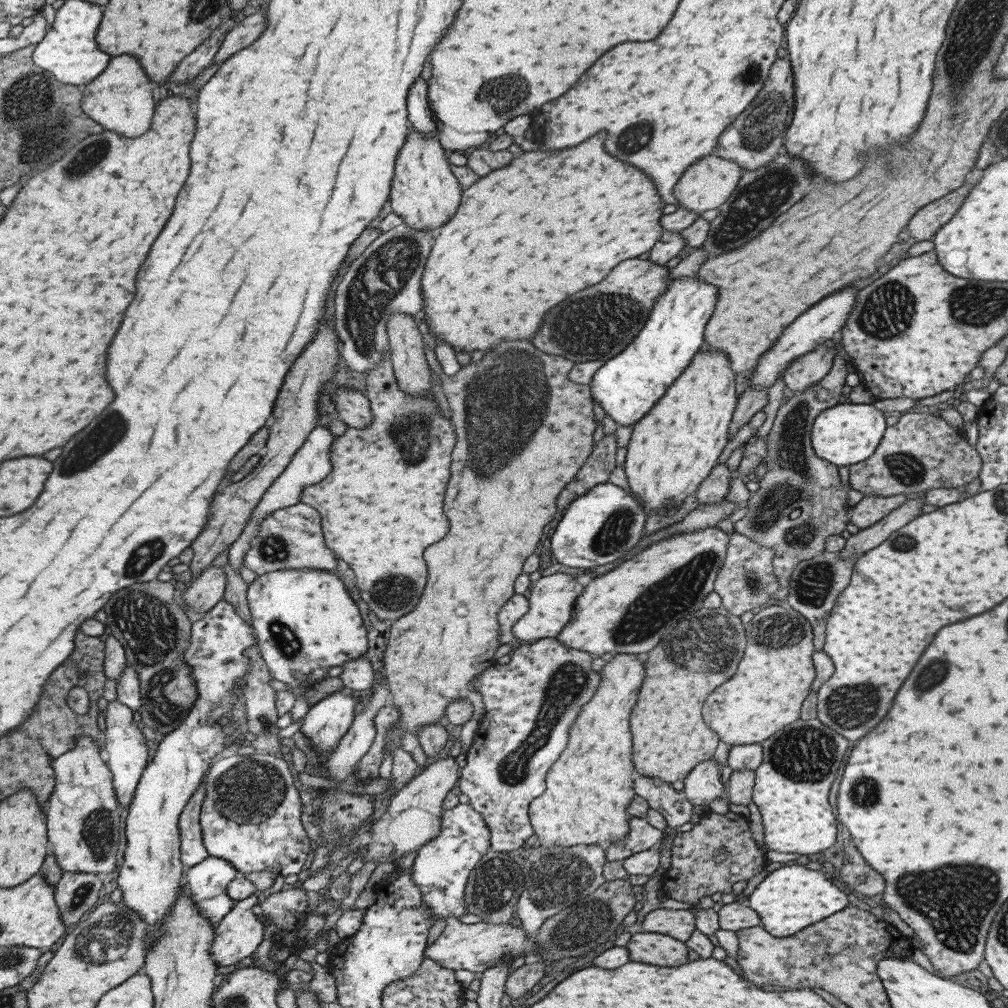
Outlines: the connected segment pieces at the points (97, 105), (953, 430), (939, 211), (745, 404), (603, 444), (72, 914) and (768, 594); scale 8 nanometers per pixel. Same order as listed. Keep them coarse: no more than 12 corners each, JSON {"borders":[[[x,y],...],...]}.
{"borders":[[[130,54],[82,86],[81,109],[106,131],[150,128],[154,86]],[[904,413],[849,466],[866,496],[962,489],[983,466],[962,428]],[[972,184],[916,211],[907,232],[930,241],[956,214]],[[748,388],[737,399],[727,438],[768,404],[768,389]],[[616,433],[604,435],[558,494],[560,516],[572,499],[608,482],[616,468]],[[63,872],[55,901],[67,932],[95,909],[101,876]],[[734,531],[713,584],[740,617],[780,585],[775,553]]]}

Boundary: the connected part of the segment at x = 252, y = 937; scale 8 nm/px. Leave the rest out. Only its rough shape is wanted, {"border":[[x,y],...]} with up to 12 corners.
{"border":[[263,893],[235,901],[215,927],[217,966],[238,964],[264,940]]}

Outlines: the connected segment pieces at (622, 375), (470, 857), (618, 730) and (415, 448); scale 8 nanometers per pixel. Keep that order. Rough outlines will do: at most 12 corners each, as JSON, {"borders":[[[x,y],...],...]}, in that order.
{"borders":[[[676,278],[590,384],[634,426],[704,344],[717,286]],[[472,805],[444,809],[412,882],[438,918],[469,913],[470,872],[490,848]],[[616,653],[529,805],[541,845],[628,834],[628,720],[644,674]],[[362,375],[372,422],[303,488],[371,612],[412,611],[456,436],[401,391]]]}

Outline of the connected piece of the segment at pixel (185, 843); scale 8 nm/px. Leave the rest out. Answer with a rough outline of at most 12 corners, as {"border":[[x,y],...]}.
{"border":[[206,776],[178,823],[180,858],[187,868],[209,854],[199,823]]}

